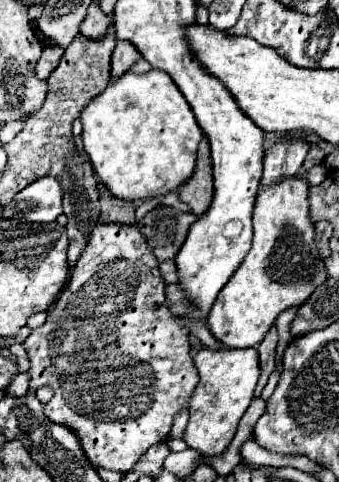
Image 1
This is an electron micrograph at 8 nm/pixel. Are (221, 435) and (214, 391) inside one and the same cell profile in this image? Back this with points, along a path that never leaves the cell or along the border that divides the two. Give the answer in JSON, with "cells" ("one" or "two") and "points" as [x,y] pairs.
{"cells":"one","points":[[213,426],[223,408],[219,385]]}

